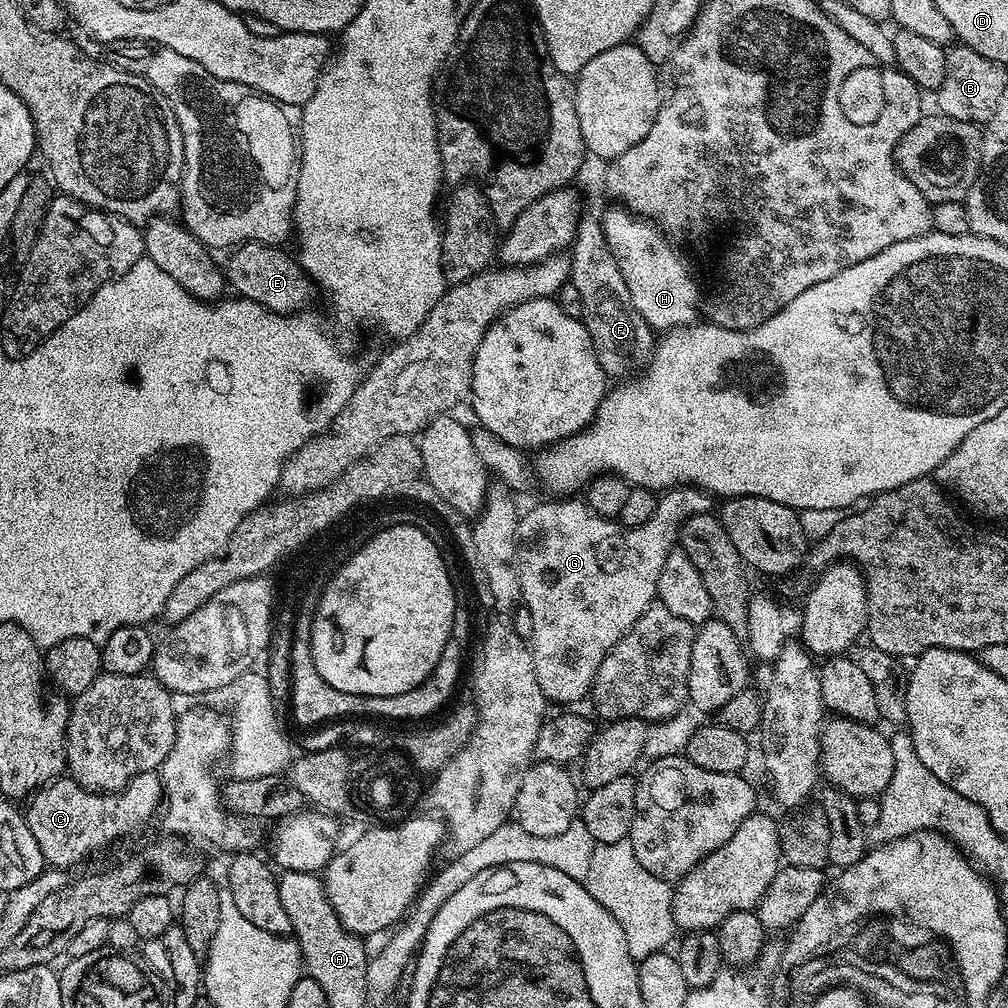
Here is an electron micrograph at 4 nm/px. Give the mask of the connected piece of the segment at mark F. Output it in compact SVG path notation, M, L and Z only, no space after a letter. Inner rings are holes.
M581 215L580 225L576 227L576 236L570 245L570 259L570 282L582 298L580 316L590 334L605 377L623 377L643 369L652 359L654 329L648 325L646 318L642 318L642 314L638 314L638 310L634 310L634 302L630 302L626 278L622 278L622 270L618 270L618 262L608 248L604 225L599 215Z

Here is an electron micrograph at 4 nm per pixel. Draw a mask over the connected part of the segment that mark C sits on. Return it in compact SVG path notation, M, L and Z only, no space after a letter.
M143 772L135 776L120 792L91 792L71 778L57 778L50 784L33 792L27 801L26 819L38 850L42 850L45 861L53 869L69 870L80 864L91 852L120 840L123 836L132 836L152 815L159 813L164 799L164 787L156 772Z

